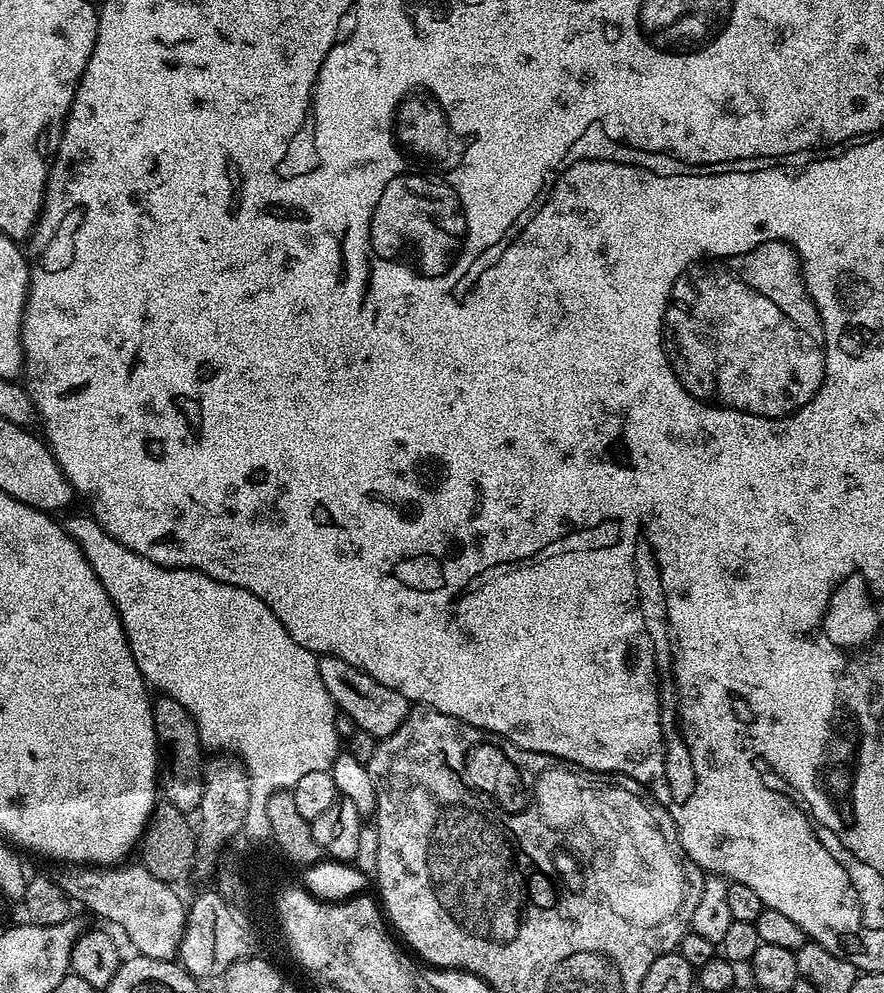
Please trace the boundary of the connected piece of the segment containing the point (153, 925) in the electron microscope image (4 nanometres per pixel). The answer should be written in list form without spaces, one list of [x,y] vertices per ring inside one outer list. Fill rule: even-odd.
[[[132,863],[123,866],[64,866],[59,869],[58,883],[69,900],[117,924],[128,935],[129,942],[145,956],[145,961],[172,960],[180,948],[188,918],[185,901],[180,901],[171,883],[156,878],[142,863]]]

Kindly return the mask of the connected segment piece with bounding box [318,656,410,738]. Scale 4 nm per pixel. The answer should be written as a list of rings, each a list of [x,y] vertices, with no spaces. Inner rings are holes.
[[[333,656],[319,657],[318,674],[322,674],[322,683],[326,685],[326,690],[330,694],[330,698],[336,703],[337,709],[343,715],[354,718],[357,729],[372,734],[377,738],[383,738],[394,734],[394,730],[398,730],[398,726],[402,726],[402,722],[408,717],[410,701],[407,698],[394,690],[390,690],[390,686],[382,686],[382,682],[378,682],[378,678],[370,678],[370,674],[366,674],[358,666],[350,666],[350,662],[342,662],[342,658],[334,658]]]

